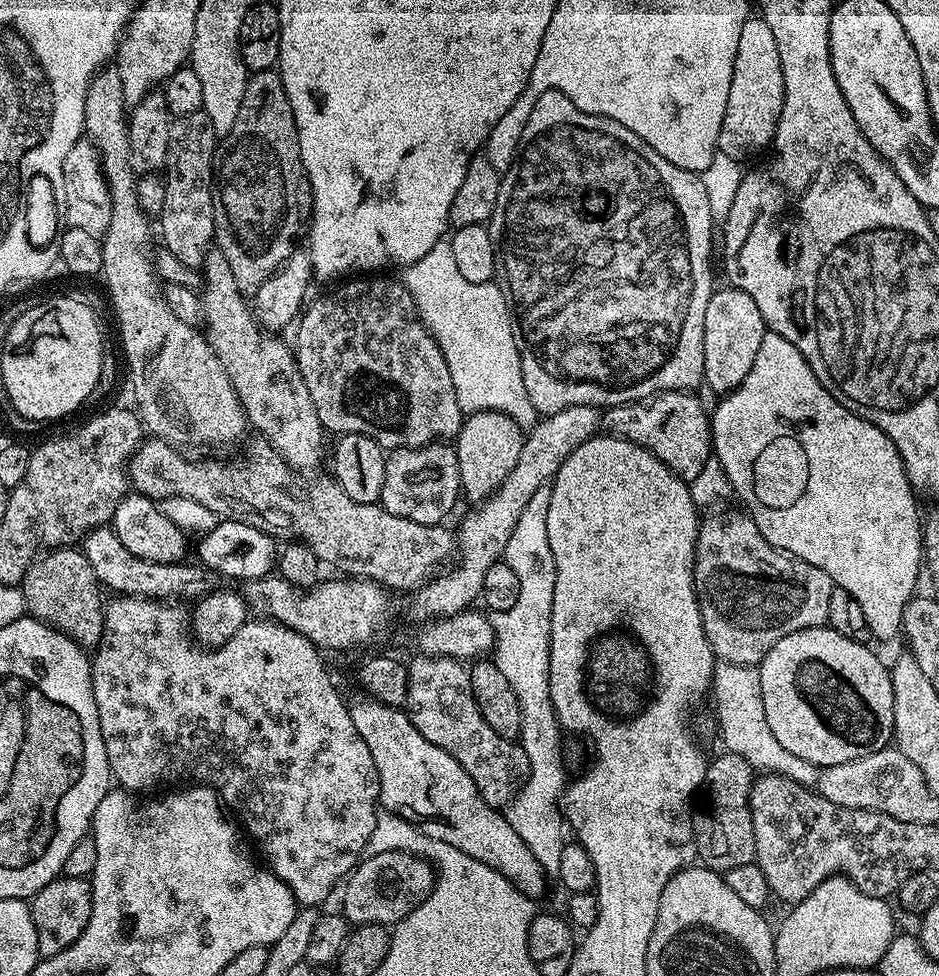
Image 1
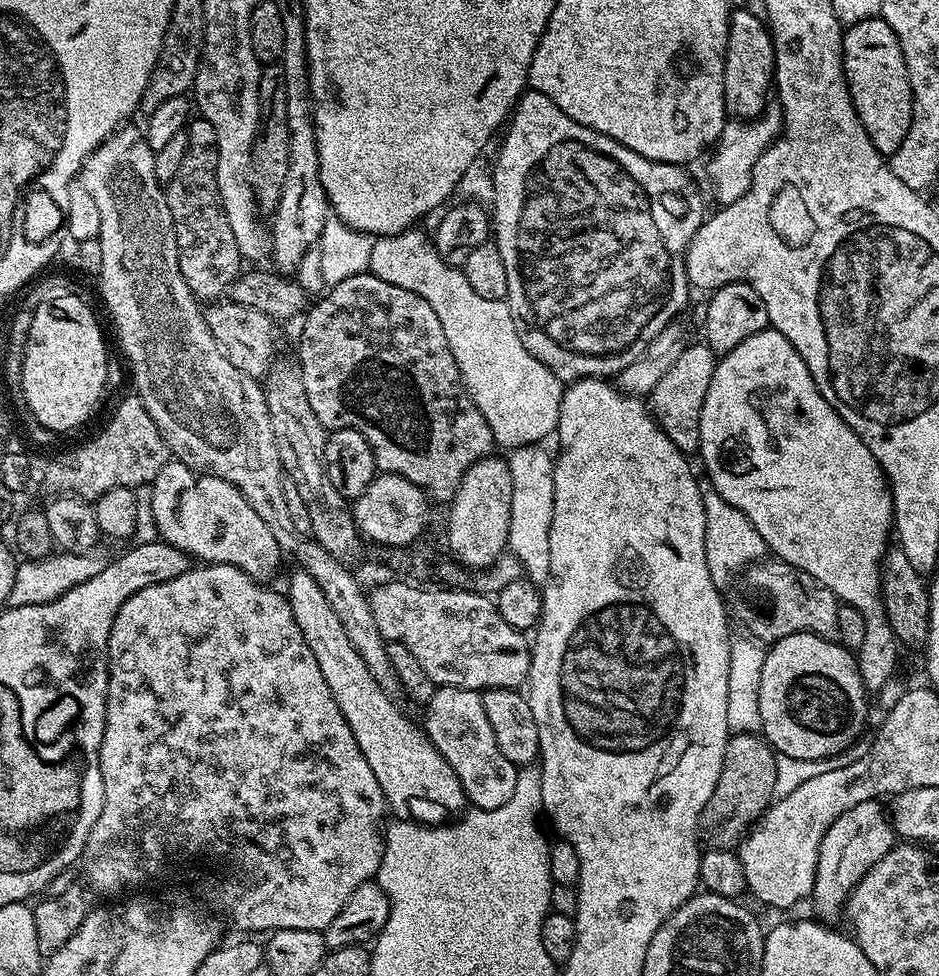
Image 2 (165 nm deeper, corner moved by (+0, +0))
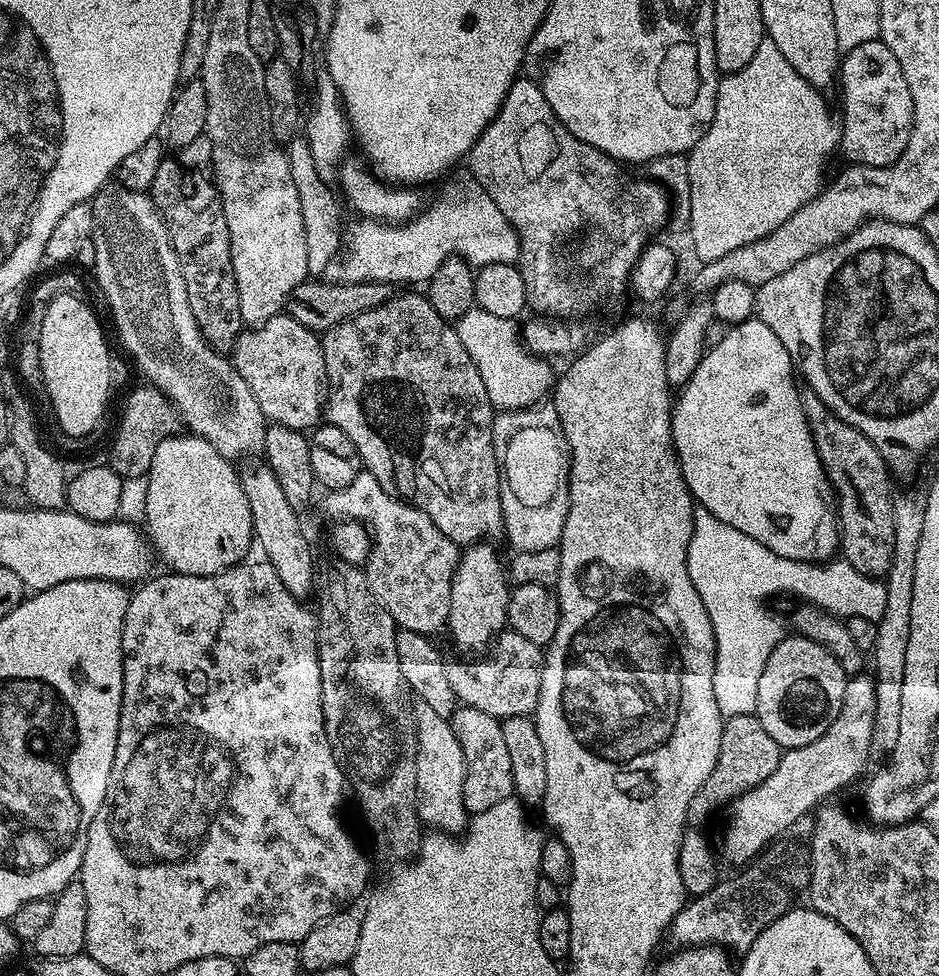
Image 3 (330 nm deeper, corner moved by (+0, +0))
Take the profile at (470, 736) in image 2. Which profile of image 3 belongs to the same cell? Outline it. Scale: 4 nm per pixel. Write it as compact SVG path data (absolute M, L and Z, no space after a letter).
M460 706L452 713L450 723L458 738L458 746L462 746L462 758L466 758L466 782L462 786L464 809L469 814L475 814L482 810L490 810L490 806L509 799L513 795L514 774L510 770L510 753L502 735L500 721L495 716L486 714L486 710Z

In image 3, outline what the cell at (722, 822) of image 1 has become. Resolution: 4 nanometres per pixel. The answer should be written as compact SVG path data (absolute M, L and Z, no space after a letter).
M754 714L751 716L730 716L725 719L722 730L722 746L718 750L718 762L714 762L714 770L710 770L710 778L694 794L688 807L687 823L692 826L704 826L708 819L719 808L727 809L733 800L749 792L754 786L766 782L770 774L778 766L782 749L770 734L766 734L766 726Z

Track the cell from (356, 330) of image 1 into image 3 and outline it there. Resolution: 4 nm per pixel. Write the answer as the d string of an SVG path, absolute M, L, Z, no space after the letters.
M408 290L405 296L393 295L391 300L387 300L382 306L374 310L366 310L338 326L328 329L323 333L320 345L324 355L324 378L326 381L326 403L322 413L323 419L329 424L338 426L350 442L354 442L354 450L358 450L363 471L374 474L378 478L378 486L389 490L404 488L408 491L407 499L446 538L450 538L457 546L467 546L469 544L479 544L481 542L496 542L504 536L504 509L506 501L500 497L502 492L502 473L500 470L500 459L496 457L496 447L492 437L492 422L494 419L494 409L490 398L486 394L486 385L482 383L482 374L478 374L478 366L474 366L474 358L466 354L466 346L462 346L462 338L458 338L455 327L449 321L444 320L434 306L430 306L427 295L418 293L416 290Z

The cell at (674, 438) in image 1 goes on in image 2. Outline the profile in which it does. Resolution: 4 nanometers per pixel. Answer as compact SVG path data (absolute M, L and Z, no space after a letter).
M689 343L678 354L674 366L666 370L665 376L658 381L658 386L648 393L646 403L652 417L658 422L660 429L685 454L692 454L700 447L700 419L702 418L702 402L706 402L706 390L710 390L710 378L714 378L714 370L718 356L707 344Z

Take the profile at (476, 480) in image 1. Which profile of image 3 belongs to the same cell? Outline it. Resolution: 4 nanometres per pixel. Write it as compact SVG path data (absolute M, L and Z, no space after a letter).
M488 542L469 544L461 551L460 560L456 564L454 582L450 586L450 614L446 632L452 635L460 652L483 653L505 631L508 623L510 584L506 579L505 565L504 568L500 565L492 548L495 547Z

